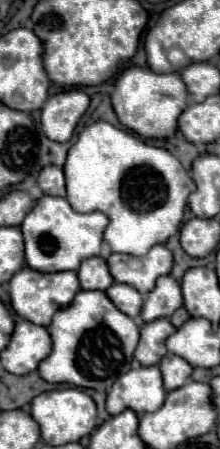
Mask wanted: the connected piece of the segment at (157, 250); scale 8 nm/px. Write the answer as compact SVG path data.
M155 245L145 257L111 253L107 265L115 281L127 283L141 295L147 295L155 287L157 277L169 275L173 267L173 255L165 245Z

